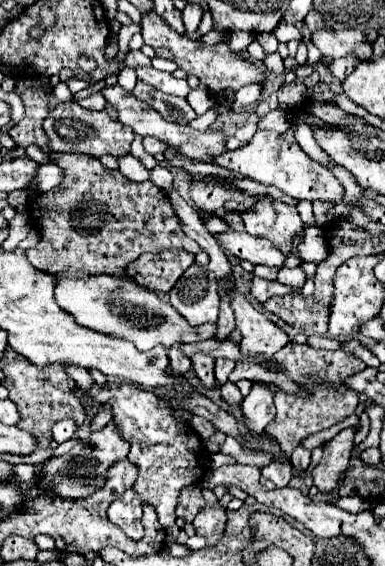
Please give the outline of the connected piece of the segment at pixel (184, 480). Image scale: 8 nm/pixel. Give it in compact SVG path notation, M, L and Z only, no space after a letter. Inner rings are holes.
M93 383L87 393L81 391L79 387L75 387L75 393L79 399L93 401L99 407L99 411L109 403L117 431L131 445L131 463L139 467L139 475L133 487L127 489L121 497L117 497L107 509L109 521L113 521L113 525L123 529L123 533L129 539L139 541L141 539L141 511L143 511L143 505L151 505L157 511L157 519L163 525L163 529L171 537L177 537L179 535L179 527L175 523L177 497L183 487L199 483L203 475L209 471L209 453L203 447L199 435L193 431L191 425L175 421L173 409L163 399L135 385Z

